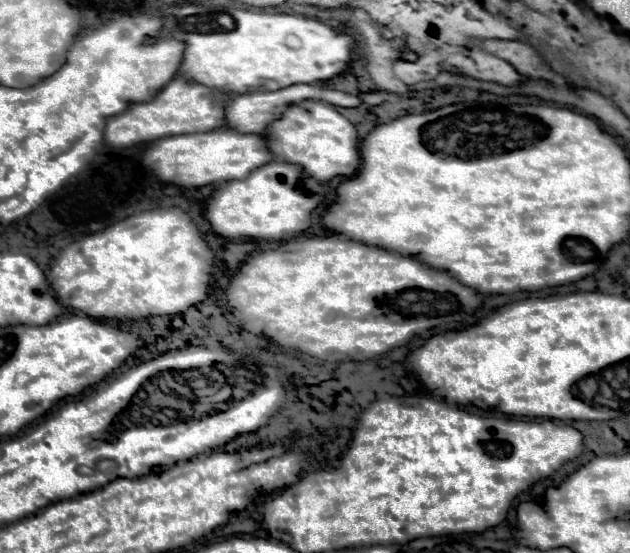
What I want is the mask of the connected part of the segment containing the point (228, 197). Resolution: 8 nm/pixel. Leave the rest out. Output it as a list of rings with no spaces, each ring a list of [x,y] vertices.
[[[273,160],[265,168],[257,168],[243,180],[229,180],[221,184],[205,216],[211,228],[225,238],[253,238],[253,240],[285,240],[311,228],[311,214],[325,200],[325,186],[303,174],[297,164]]]

